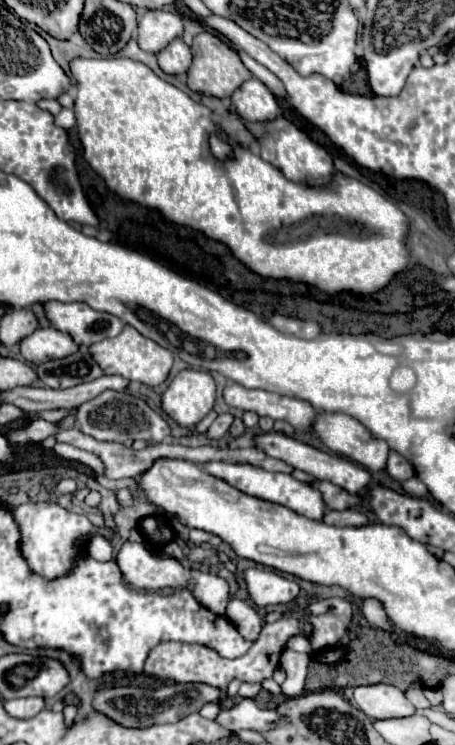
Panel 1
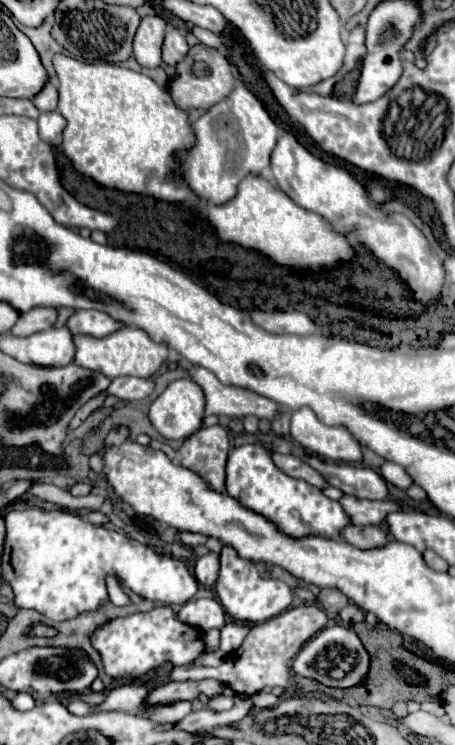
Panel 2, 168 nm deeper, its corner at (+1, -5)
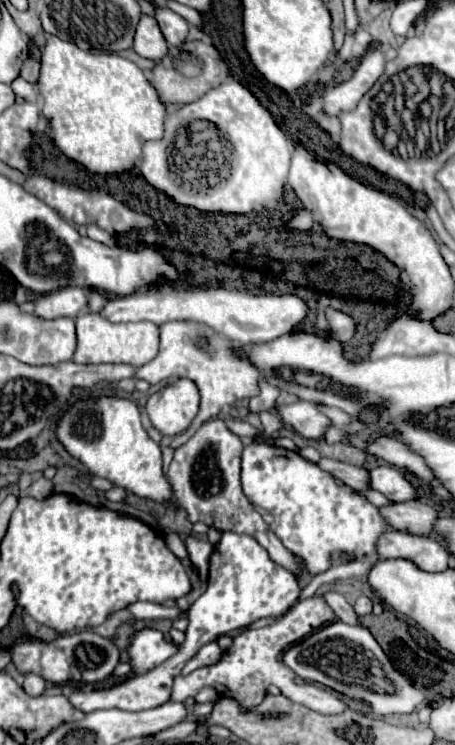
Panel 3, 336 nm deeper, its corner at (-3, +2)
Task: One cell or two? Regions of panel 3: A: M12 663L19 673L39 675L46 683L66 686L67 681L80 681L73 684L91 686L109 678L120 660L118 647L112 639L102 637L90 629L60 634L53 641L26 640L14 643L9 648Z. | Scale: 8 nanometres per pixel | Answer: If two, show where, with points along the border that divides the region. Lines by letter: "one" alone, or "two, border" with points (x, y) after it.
A: one

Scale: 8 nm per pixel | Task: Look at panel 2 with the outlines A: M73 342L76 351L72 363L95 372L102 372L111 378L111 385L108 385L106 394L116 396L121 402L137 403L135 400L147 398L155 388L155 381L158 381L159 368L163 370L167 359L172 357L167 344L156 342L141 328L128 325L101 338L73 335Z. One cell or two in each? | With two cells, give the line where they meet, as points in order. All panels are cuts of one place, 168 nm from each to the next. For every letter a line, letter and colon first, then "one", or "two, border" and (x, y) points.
A: two, border (157, 376), (119, 375), (112, 379)

